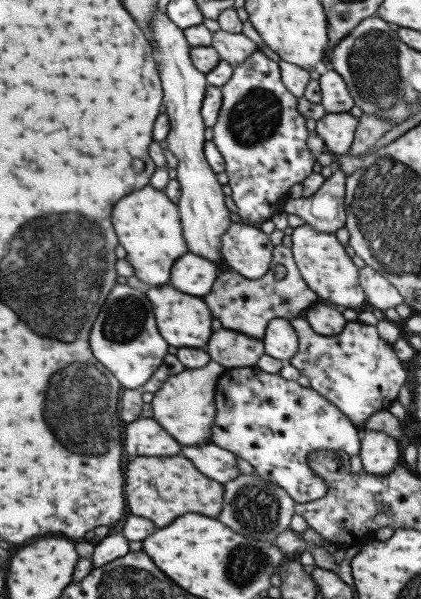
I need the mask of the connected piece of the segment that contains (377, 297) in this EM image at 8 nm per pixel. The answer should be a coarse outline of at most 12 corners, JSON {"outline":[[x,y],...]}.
{"outline":[[360,269],[367,302],[377,310],[395,308],[403,298],[379,272]]}

